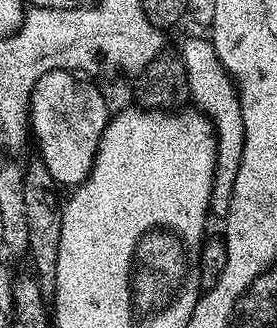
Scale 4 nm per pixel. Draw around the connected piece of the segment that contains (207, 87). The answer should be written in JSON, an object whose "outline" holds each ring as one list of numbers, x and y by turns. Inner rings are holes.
{"outline":[[198,36,198,56,196,56,200,74,196,74,196,66,184,66,186,86,190,98,203,113,212,119,216,127,216,178,212,184,212,205,217,219,223,220,228,216,228,205,234,192,234,180,238,176,238,168,242,160,244,147,244,125,240,111,240,96,236,93,235,85,222,63,216,59,216,53,207,37],[196,82,204,82,204,90,192,90]]}

